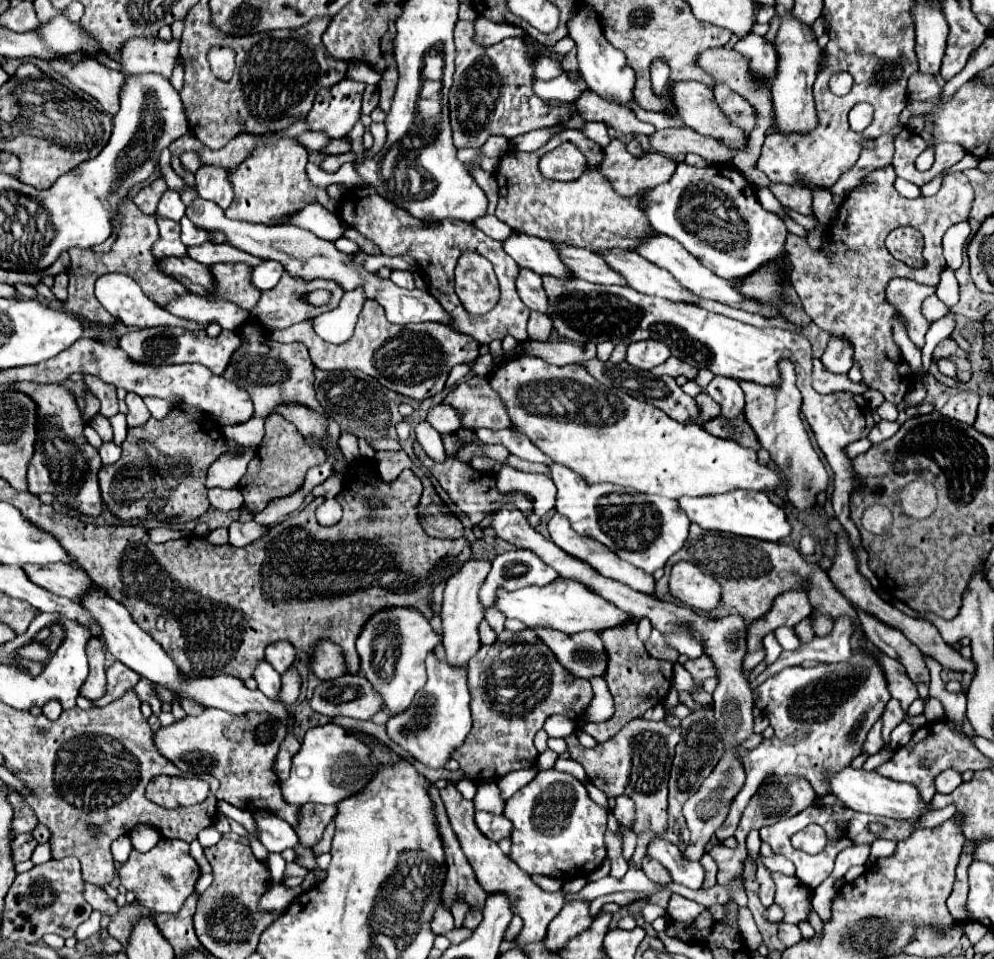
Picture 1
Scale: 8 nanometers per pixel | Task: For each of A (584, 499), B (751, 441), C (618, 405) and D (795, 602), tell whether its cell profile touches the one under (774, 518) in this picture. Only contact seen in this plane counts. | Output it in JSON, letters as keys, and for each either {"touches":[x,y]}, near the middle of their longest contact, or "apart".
{"A":{"touches":[684,511]},"B":"apart","C":{"touches":[721,493]},"D":"apart"}

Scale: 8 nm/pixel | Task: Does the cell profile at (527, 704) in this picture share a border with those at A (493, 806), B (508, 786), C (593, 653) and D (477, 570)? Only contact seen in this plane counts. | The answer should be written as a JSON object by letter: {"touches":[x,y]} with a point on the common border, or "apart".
{"A":{"touches":[485,781]},"B":{"touches":[513,771]},"C":{"touches":[557,659]},"D":{"touches":[472,656]}}

